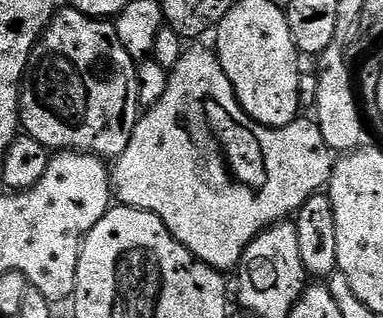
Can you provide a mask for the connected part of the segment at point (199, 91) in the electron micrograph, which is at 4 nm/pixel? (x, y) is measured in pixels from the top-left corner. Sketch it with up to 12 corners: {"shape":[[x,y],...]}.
{"shape":[[183,51],[113,161],[226,274],[329,185],[313,119],[257,124]]}

